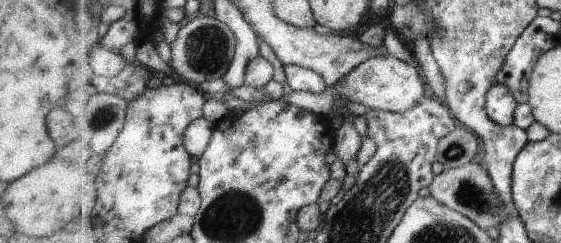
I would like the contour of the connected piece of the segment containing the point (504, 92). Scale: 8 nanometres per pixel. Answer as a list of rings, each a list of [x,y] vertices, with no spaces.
[[[496,83],[489,89],[486,97],[488,115],[499,125],[510,126],[515,123],[515,112],[519,105],[513,91],[503,83]]]

